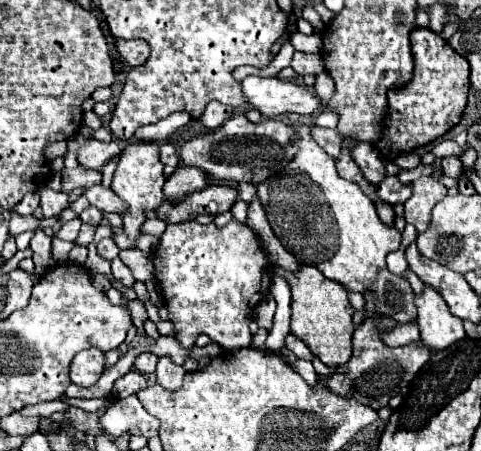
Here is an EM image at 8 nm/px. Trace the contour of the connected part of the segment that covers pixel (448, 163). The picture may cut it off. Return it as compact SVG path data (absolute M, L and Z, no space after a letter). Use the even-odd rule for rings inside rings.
M447 156L443 158L443 174L449 178L459 178L463 172L463 166L457 156Z

